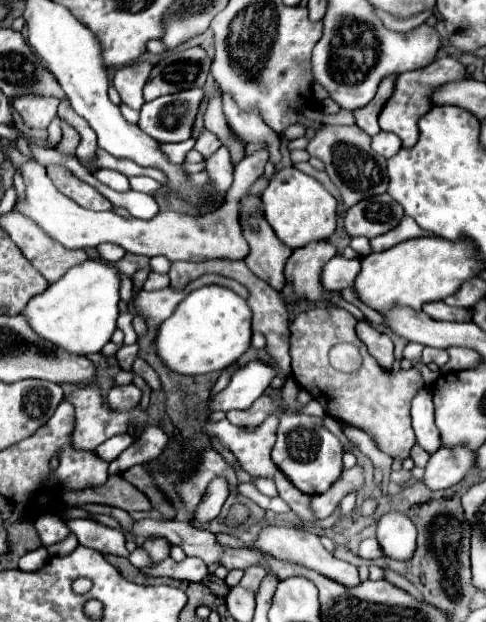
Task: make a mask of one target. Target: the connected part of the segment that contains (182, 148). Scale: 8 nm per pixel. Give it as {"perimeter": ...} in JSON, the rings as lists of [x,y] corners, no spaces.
{"perimeter":[[[189,138],[187,142],[177,142],[177,144],[161,144],[161,150],[171,158],[171,162],[185,162],[185,154],[195,146],[195,140]]]}

